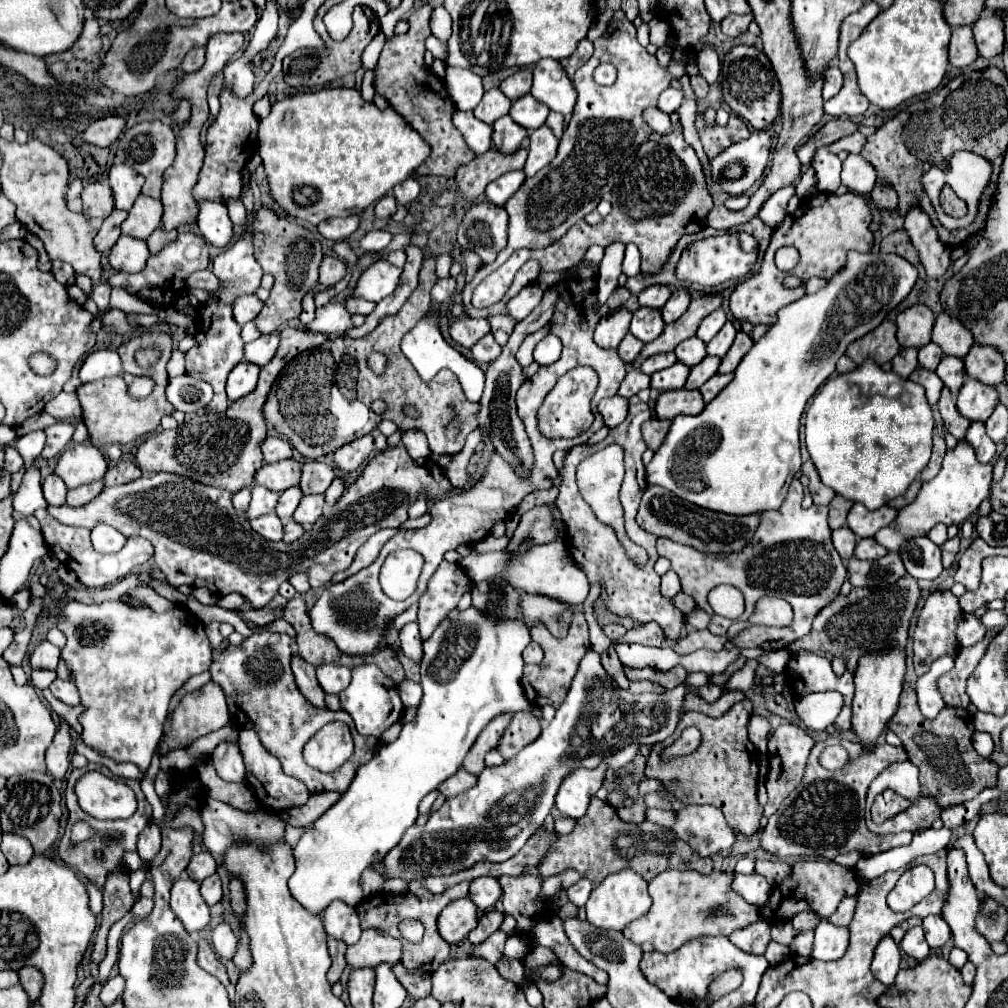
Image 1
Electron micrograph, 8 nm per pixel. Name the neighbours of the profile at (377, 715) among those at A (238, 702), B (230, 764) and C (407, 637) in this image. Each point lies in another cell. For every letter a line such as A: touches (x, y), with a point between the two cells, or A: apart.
A: touches (356, 727)
B: apart
C: apart

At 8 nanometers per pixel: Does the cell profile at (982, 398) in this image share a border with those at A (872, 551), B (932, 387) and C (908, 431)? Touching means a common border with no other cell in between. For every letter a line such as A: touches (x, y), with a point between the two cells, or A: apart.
A: apart
B: apart
C: apart

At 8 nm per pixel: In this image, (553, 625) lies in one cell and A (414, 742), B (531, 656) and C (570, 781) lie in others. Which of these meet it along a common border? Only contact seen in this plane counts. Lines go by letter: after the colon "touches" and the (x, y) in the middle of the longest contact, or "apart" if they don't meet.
A: touches (524, 623)
B: apart
C: apart

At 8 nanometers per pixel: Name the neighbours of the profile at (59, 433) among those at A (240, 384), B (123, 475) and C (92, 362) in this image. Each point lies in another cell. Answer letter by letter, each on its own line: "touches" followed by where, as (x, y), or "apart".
A: apart
B: apart
C: apart

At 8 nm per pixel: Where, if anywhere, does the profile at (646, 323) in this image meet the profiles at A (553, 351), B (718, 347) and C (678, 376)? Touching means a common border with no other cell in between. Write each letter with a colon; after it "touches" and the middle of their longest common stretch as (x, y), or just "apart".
A: apart
B: apart
C: apart

